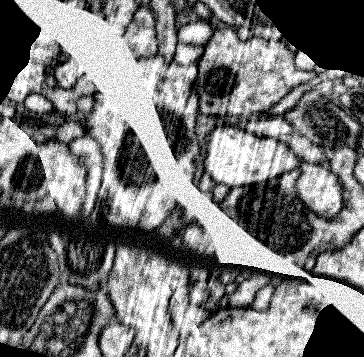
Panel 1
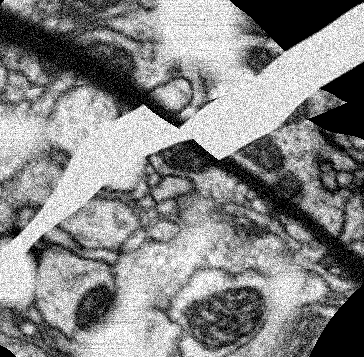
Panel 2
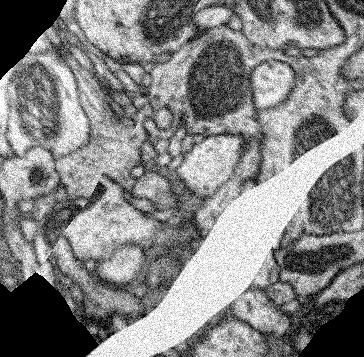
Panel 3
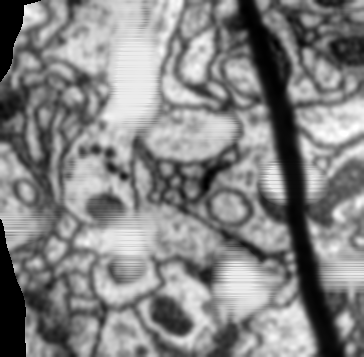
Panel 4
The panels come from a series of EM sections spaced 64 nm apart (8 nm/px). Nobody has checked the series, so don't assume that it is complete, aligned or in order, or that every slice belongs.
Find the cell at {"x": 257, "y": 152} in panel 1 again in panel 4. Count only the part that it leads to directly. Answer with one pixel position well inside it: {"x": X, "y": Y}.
{"x": 190, "y": 135}

